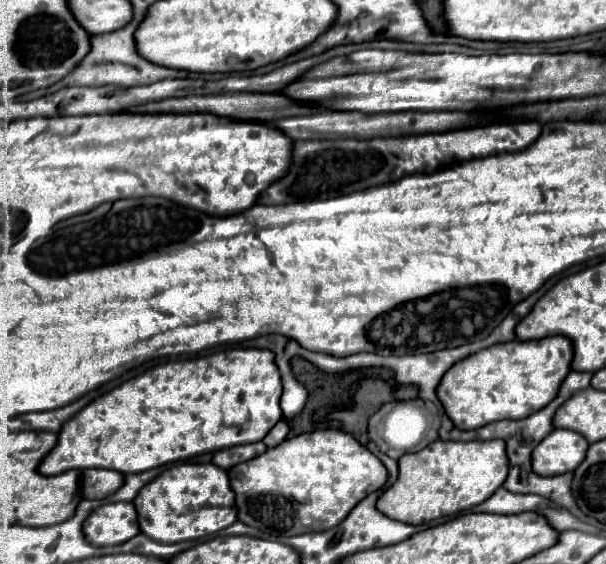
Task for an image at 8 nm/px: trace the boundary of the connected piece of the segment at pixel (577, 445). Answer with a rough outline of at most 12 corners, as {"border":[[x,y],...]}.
{"border":[[551,431],[533,451],[533,471],[559,475],[585,459],[589,441]]}

